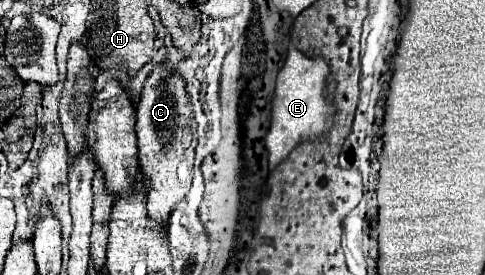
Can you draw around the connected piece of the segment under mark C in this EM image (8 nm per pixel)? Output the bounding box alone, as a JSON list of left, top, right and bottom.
[137,64,197,222]

